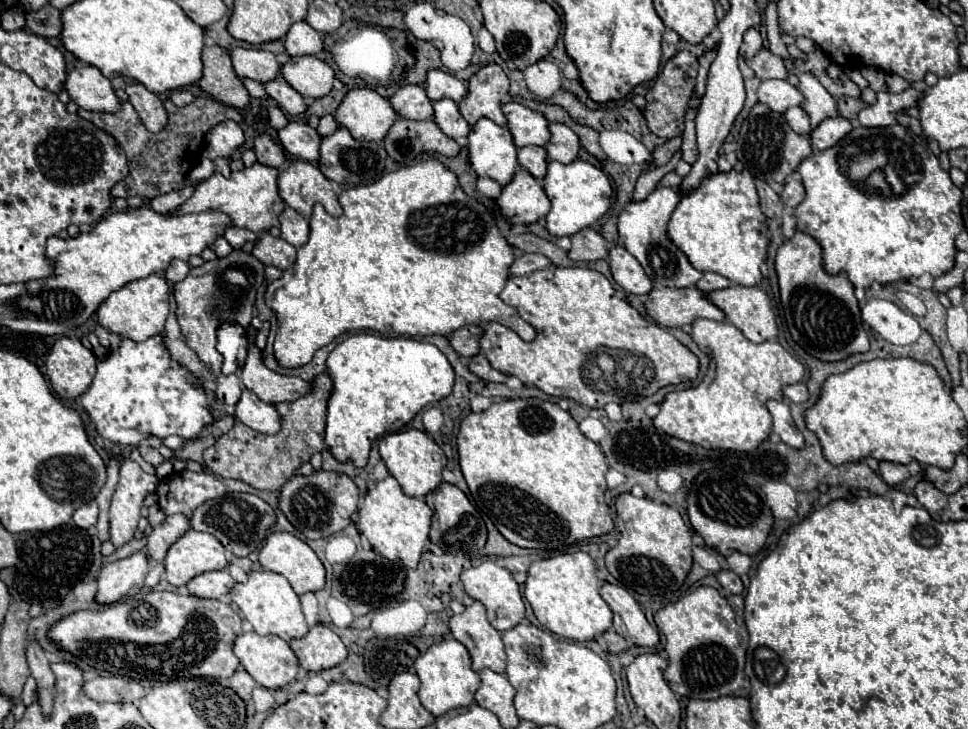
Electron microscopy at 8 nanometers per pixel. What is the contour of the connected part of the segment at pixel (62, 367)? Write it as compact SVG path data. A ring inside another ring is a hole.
M60 337L54 343L46 359L46 375L52 389L62 399L76 399L82 395L90 387L94 373L96 357L78 339Z

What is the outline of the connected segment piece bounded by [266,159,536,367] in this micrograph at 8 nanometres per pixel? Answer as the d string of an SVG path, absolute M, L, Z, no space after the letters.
M428 159L428 161L420 161L416 165L398 169L394 173L384 175L382 179L378 179L376 183L370 185L358 185L358 187L350 187L340 195L340 205L344 209L344 215L334 219L330 217L322 205L314 207L312 219L310 219L310 239L306 245L302 245L298 249L298 259L294 263L294 267L286 269L282 279L276 279L268 285L266 291L266 305L270 309L276 311L280 327L278 327L278 335L274 341L274 357L282 367L302 367L306 363L312 361L312 355L332 343L338 335L348 333L348 331L362 331L362 329L372 329L385 337L407 336L414 338L424 338L428 335L450 335L452 331L464 327L464 325L486 325L486 323L502 323L510 329L514 329L524 341L532 341L536 337L536 329L532 325L528 325L514 307L506 305L500 299L500 291L504 289L508 277L510 277L510 265L516 261L516 247L512 247L506 237L500 233L498 225L496 225L496 217L494 213L476 197L470 197L462 191L458 177L454 171L450 171L448 167L444 167L438 159Z

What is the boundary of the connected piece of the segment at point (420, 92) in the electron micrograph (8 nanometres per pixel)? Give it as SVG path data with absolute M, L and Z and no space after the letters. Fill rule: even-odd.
M404 85L400 87L390 103L394 105L396 113L404 119L418 119L418 121L424 121L424 119L432 119L434 117L434 111L432 111L432 101L428 99L424 87L420 85Z

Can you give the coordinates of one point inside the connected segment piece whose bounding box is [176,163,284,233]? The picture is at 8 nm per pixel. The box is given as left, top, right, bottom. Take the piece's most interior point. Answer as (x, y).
(250, 197)

